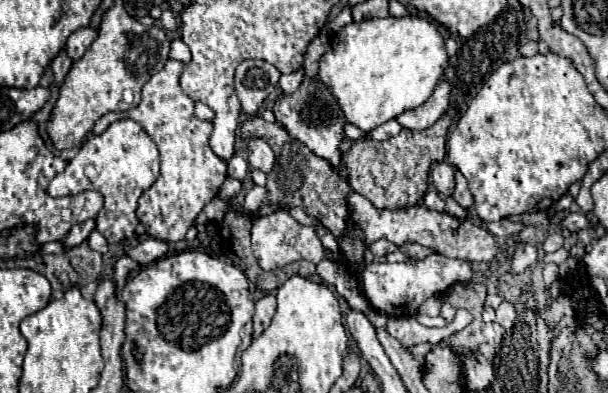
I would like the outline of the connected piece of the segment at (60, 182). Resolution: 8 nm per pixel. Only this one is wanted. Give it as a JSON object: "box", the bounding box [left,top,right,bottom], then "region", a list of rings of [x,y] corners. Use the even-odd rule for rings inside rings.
{"box":[47,120,159,244],"region":[[[117,120],[109,124],[109,128],[99,136],[89,136],[75,158],[71,158],[63,172],[59,172],[47,186],[49,196],[75,196],[85,190],[97,190],[105,198],[105,206],[101,214],[97,216],[97,230],[107,238],[109,244],[119,244],[125,238],[131,238],[137,228],[137,200],[139,196],[157,180],[159,176],[159,152],[153,144],[153,140],[147,136],[147,132],[133,120]]]}

